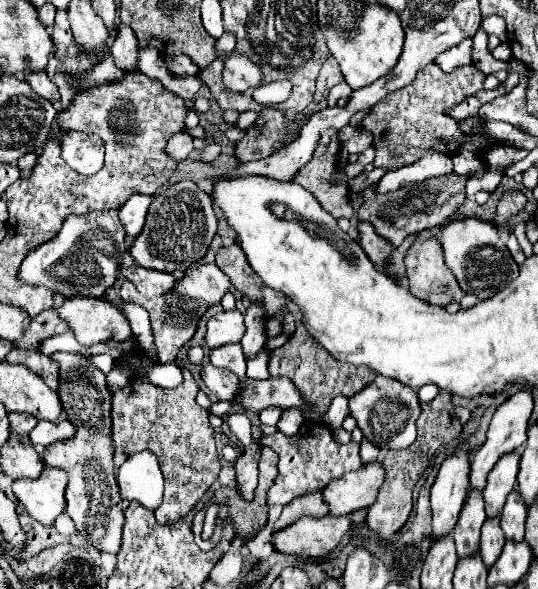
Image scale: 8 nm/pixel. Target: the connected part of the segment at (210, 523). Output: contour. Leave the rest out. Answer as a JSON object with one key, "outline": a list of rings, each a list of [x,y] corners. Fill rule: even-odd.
{"outline":[[[210,504],[210,506],[208,506],[208,510],[206,510],[206,518],[204,518],[204,530],[202,530],[204,540],[208,540],[208,538],[214,534],[214,528],[216,528],[216,520],[218,520],[220,506],[222,506],[222,504]]]}

